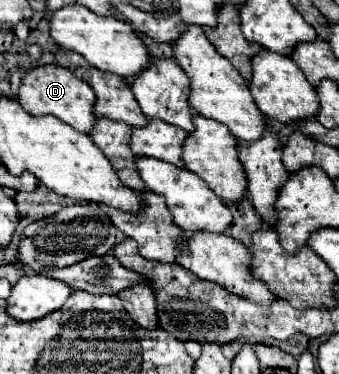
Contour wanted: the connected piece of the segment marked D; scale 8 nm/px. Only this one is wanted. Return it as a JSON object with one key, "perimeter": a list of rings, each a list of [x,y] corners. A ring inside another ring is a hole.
{"perimeter":[[[40,65],[26,71],[26,75],[20,81],[18,101],[24,107],[24,111],[32,115],[48,115],[48,113],[56,115],[58,119],[62,119],[64,123],[68,123],[80,133],[90,133],[96,119],[92,111],[92,105],[96,101],[94,91],[86,81],[82,81],[70,69],[60,65]]]}

